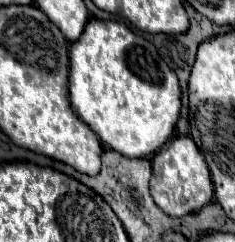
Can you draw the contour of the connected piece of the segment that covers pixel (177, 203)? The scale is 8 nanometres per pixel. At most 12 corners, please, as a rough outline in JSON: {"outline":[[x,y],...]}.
{"outline":[[190,136],[154,154],[150,194],[168,216],[212,202],[210,170]]}

